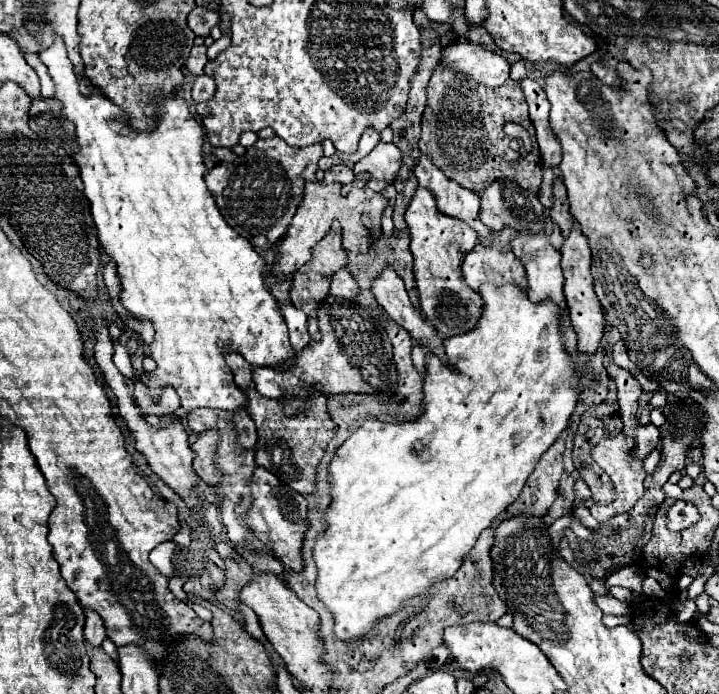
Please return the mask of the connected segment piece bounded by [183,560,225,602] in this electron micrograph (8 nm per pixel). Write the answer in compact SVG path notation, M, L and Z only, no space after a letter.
M205 562L205 568L201 570L201 576L199 578L193 578L193 580L187 580L183 590L187 594L195 594L197 598L203 598L203 600L215 600L215 592L219 590L219 586L223 584L225 580L225 574L221 568L217 568L213 562Z

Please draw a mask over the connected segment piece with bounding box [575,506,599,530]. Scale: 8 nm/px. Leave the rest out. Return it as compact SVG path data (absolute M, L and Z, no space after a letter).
M579 506L579 508L575 508L575 516L587 526L587 528L591 528L591 530L597 530L599 528L599 522L589 514L589 510L585 508L585 506Z

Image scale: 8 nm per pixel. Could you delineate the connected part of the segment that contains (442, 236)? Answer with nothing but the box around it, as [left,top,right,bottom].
[405,186,483,338]

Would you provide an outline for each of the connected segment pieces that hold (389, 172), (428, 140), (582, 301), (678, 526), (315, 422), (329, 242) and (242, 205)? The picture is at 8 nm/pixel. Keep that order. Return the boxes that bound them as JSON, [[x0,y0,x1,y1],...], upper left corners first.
[[353,142,401,184],[421,64,543,194],[561,228,603,356],[667,500,699,532],[225,354,335,496],[291,222,347,342],[205,136,321,248]]

